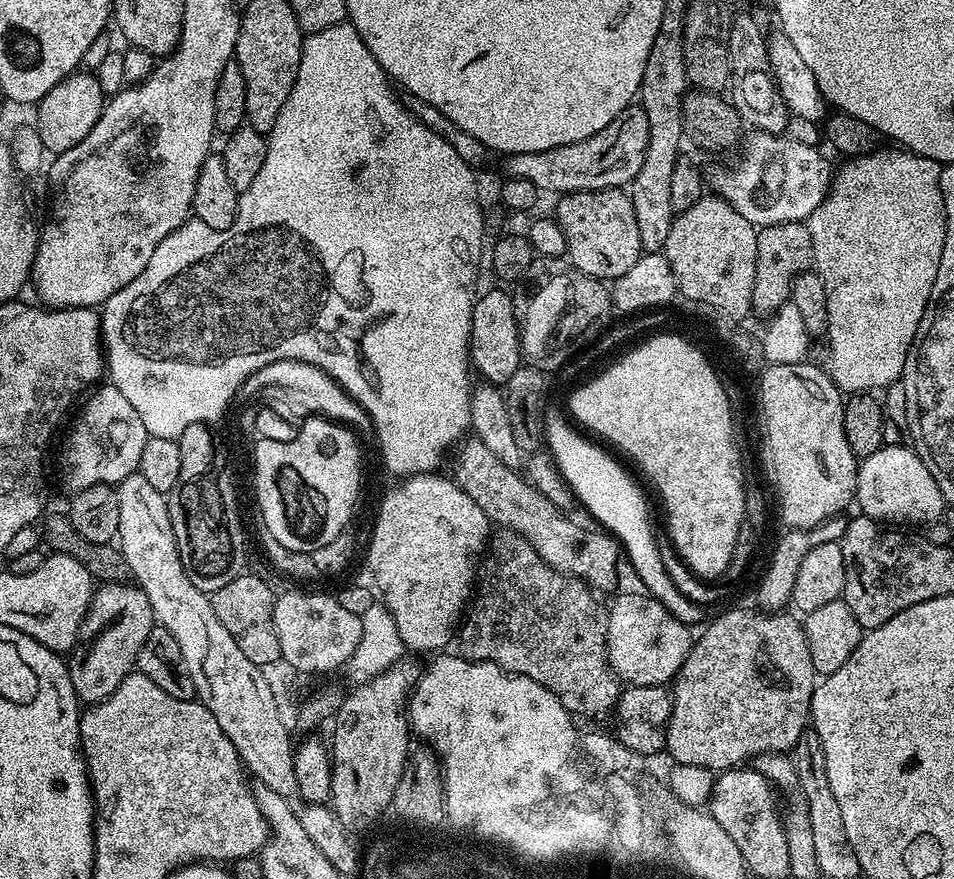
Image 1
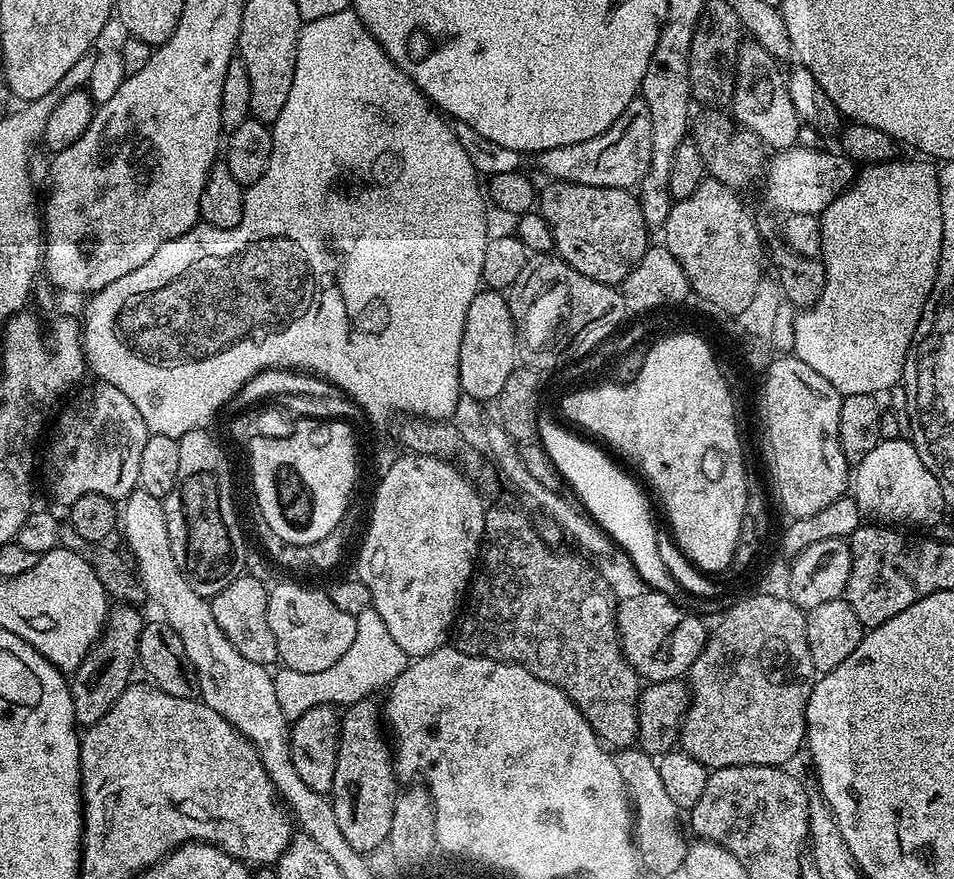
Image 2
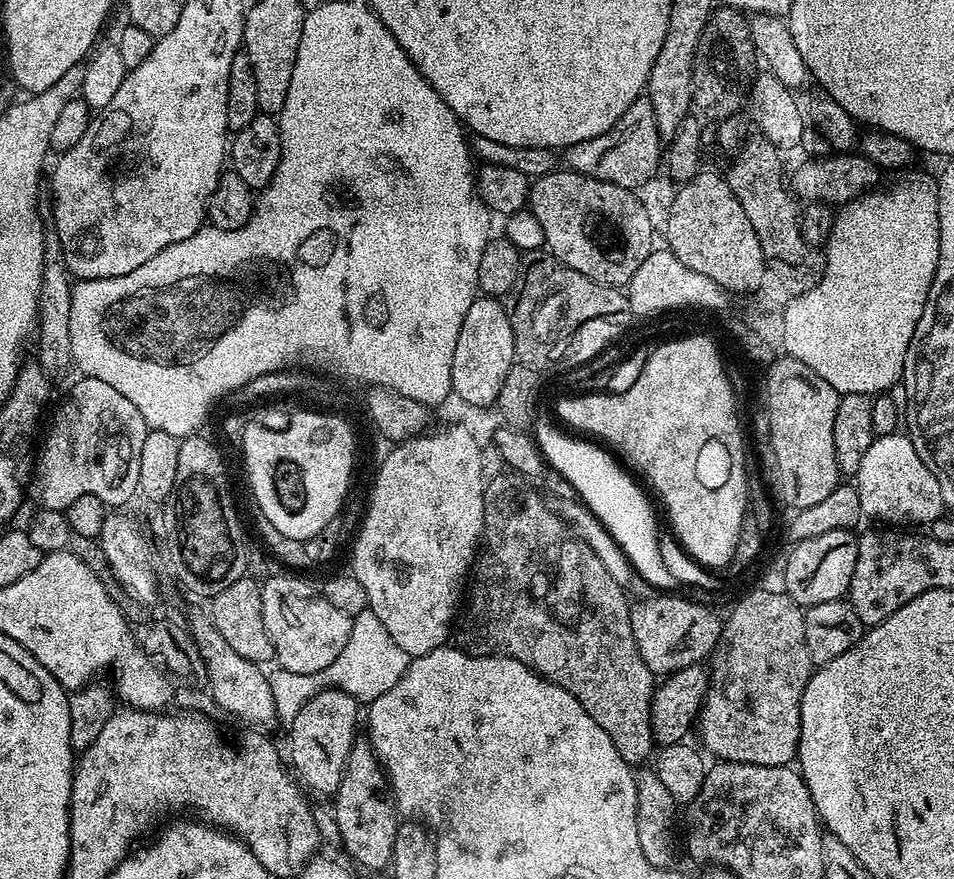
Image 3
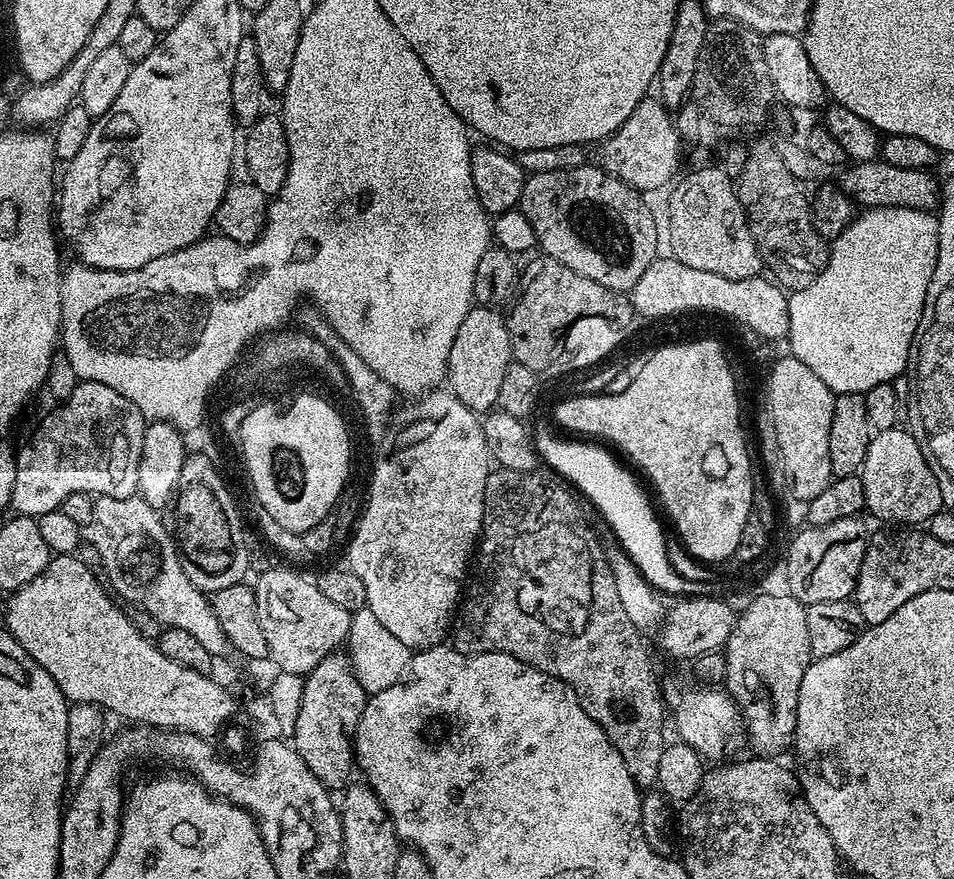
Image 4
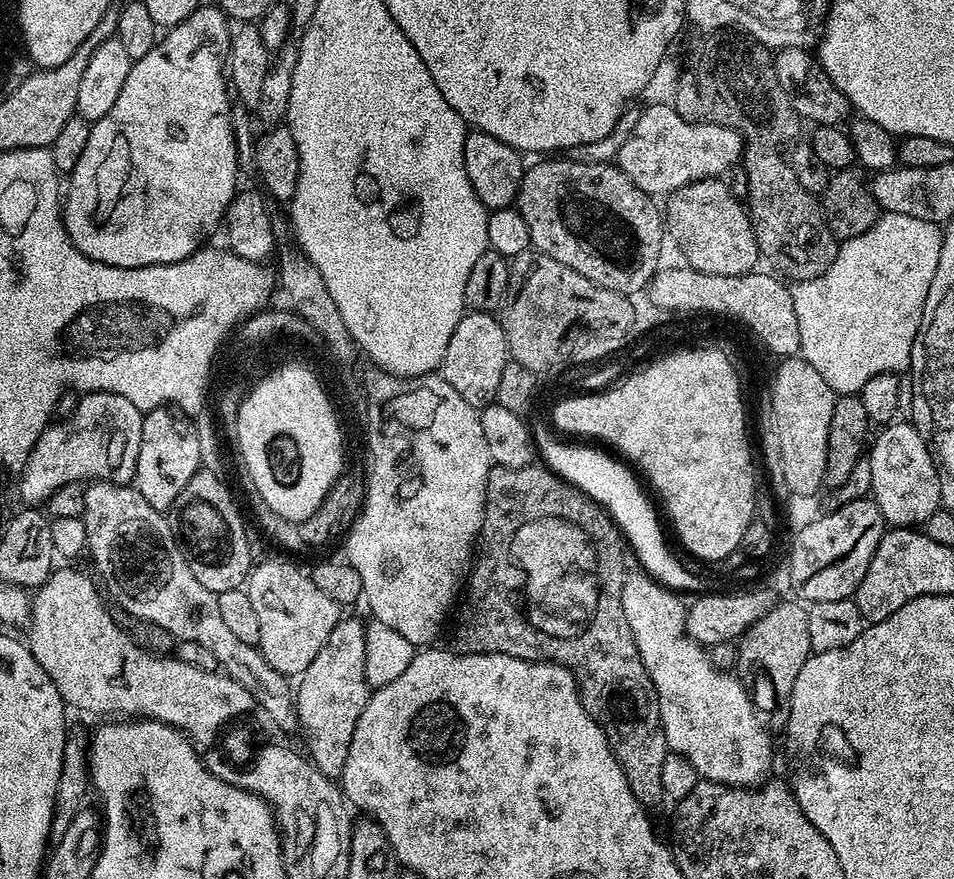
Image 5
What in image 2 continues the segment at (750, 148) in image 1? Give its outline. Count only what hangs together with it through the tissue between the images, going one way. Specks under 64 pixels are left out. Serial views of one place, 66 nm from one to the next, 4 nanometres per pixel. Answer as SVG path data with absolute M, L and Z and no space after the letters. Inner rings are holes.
M799 146L777 151L766 164L766 171L762 176L764 196L772 208L777 208L780 214L793 216L794 214L810 214L819 216L856 181L857 165L852 159L839 150L824 152L820 148L806 149Z

